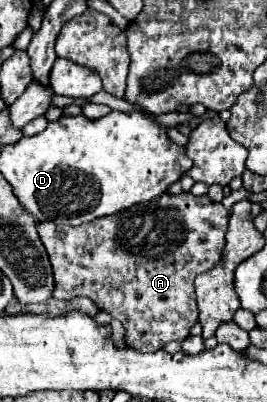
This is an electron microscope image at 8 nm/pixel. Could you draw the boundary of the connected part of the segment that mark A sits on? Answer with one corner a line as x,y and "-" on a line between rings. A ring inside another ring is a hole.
163,194
149,204
137,204
133,208
121,210
113,216
103,216
93,220
89,226
65,226
59,228
49,222
39,222
39,236
47,248
55,290
53,298
71,300
77,296
91,298
101,310
109,312
113,318
121,320
125,326
125,342
139,352
157,352
171,340
181,340
189,336
189,328
197,322
197,304
193,280
197,274
207,272
219,262
221,248
225,244
229,212
219,204
209,200
209,196
187,194

